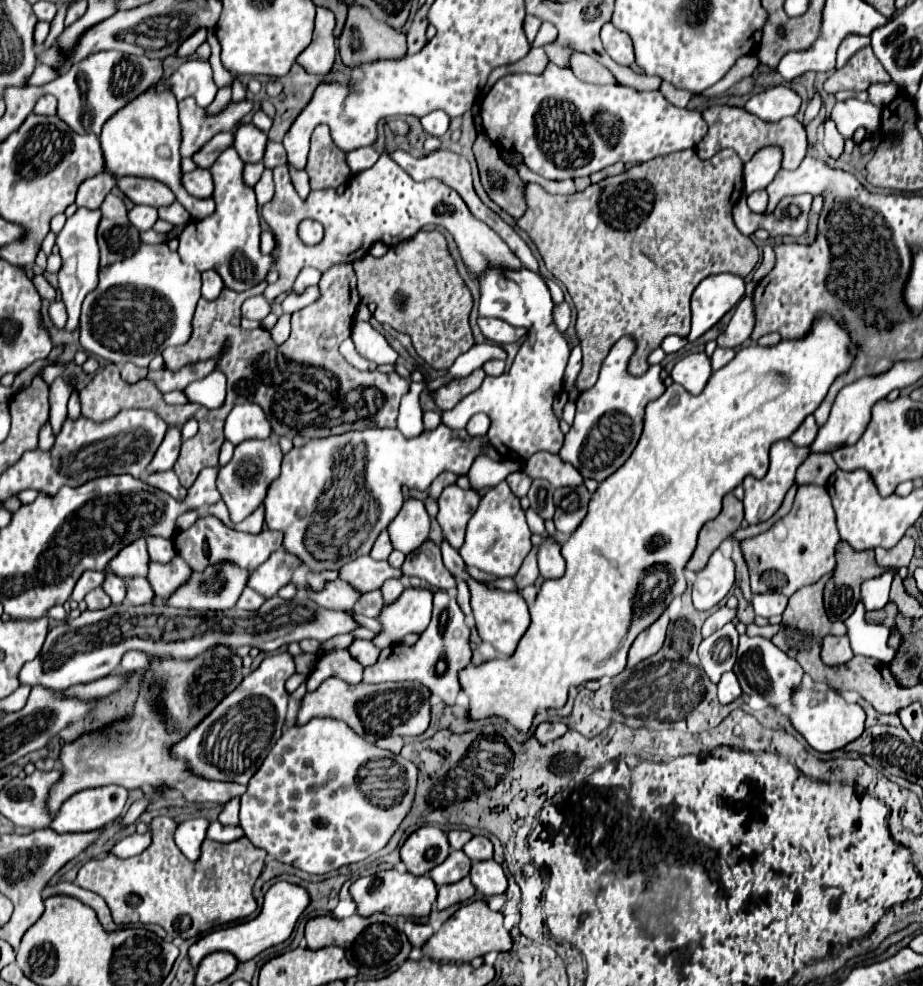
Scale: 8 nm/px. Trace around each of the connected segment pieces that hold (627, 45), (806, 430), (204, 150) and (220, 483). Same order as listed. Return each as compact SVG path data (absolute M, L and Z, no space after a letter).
M606 22L600 30L600 38L602 38L602 44L604 44L606 52L610 54L610 58L614 62L618 62L622 66L632 66L634 64L634 46L632 46L628 34L614 28L612 22Z
M806 416L804 422L800 424L800 430L796 430L796 432L790 436L790 440L792 440L796 446L810 446L810 444L814 442L816 434L818 434L818 424L816 424L816 420L814 420L812 416Z
M218 132L214 134L194 156L192 160L196 162L198 168L208 168L220 154L220 150L224 150L224 146L232 146L232 132Z
M252 438L252 440L240 442L234 448L232 460L218 468L216 486L218 486L218 492L222 494L224 504L228 506L230 520L234 524L242 522L248 514L252 514L256 510L256 506L262 504L268 486L280 474L280 462L282 462L282 450L280 450L276 438L266 438L266 440L254 440Z

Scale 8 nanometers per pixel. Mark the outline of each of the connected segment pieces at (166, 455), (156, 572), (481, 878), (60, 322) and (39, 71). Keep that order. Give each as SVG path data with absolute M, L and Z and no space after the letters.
M168 426L168 432L162 440L162 444L158 446L152 462L148 464L148 472L150 470L170 470L176 462L176 456L180 454L180 444L182 444L182 436L180 436L180 428L178 426Z
M176 554L168 564L148 562L146 580L150 582L156 596L166 598L172 594L172 590L176 590L176 586L180 586L180 582L184 582L184 578L188 578L190 572L190 566Z
M484 860L484 862L474 862L470 870L470 880L472 884L484 894L484 896L494 896L494 894L504 894L508 888L506 874L502 866L496 860Z
M60 300L52 302L50 308L48 308L48 316L50 316L50 322L54 324L54 328L60 330L60 328L64 326L64 318L66 318L66 314L64 314L64 304L62 304Z
M38 64L34 68L34 72L28 76L28 84L32 86L42 86L42 84L48 84L50 80L58 78L60 73L52 68L52 66L44 66L44 64Z

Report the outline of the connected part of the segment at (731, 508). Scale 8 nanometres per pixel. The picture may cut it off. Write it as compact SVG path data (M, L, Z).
M726 494L722 500L722 512L706 522L698 534L698 544L696 550L692 554L692 558L688 560L686 568L690 568L692 572L702 570L702 566L706 566L710 554L720 546L722 540L730 538L730 534L740 528L740 522L744 520L744 506L742 502L734 496L734 494Z

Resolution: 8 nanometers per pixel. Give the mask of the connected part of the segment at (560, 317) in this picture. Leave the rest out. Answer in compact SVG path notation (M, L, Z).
M566 301L554 306L553 321L561 333L564 333L569 327L571 322L571 307Z

